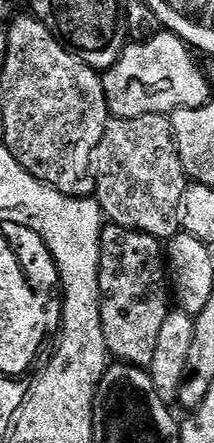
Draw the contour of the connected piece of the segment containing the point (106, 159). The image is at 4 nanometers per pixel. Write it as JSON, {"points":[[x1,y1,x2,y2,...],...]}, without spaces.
{"points":[[165,114,111,118,95,149,94,199,108,223,170,240,183,225,183,197,189,185,175,147,175,133]]}

